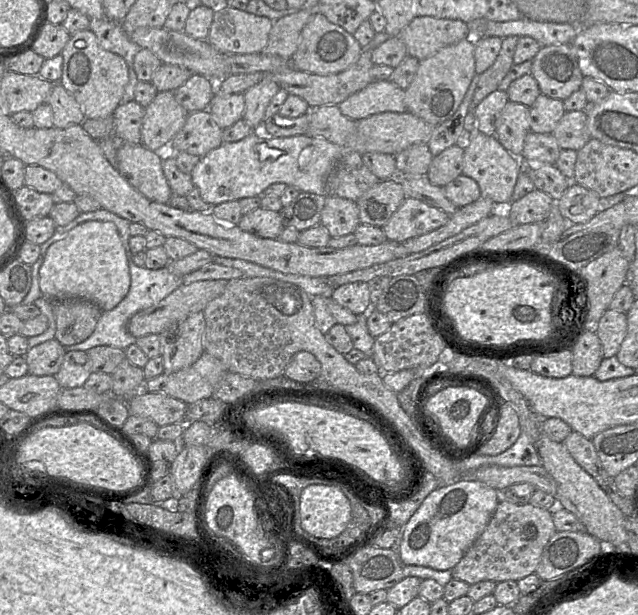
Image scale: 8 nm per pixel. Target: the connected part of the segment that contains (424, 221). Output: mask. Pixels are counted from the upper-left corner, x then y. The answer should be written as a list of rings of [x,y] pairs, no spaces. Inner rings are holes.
[[[406,198],[382,227],[388,241],[403,243],[447,224],[449,215],[414,198]]]

